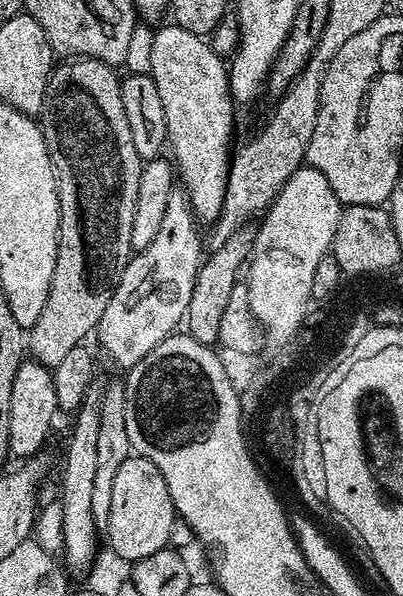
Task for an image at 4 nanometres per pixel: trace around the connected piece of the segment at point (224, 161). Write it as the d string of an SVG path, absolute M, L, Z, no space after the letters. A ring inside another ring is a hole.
M166 24L154 29L149 74L164 102L168 149L174 152L176 177L181 188L186 190L194 220L213 223L222 209L232 160L230 136L234 133L236 102L230 95L228 65L212 51L207 38L184 31L179 25Z

